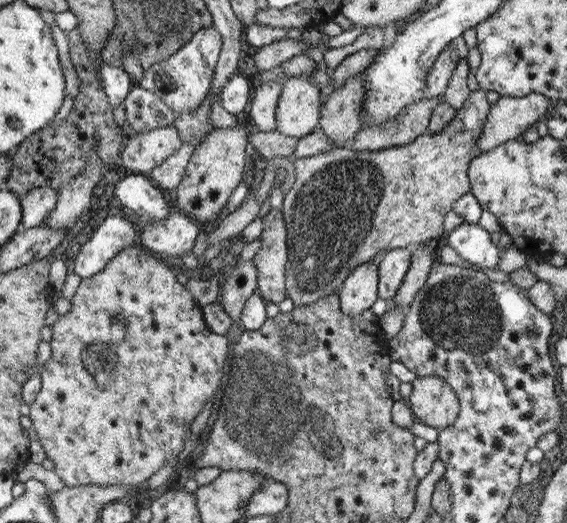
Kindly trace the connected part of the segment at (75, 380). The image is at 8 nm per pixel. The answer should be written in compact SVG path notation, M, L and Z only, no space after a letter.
M126 248L126 250L118 252L98 274L94 274L90 278L82 278L80 286L76 288L70 302L72 302L70 312L60 316L58 322L52 326L52 330L54 330L52 342L50 342L52 356L44 366L38 368L40 370L40 392L36 394L36 400L30 404L30 412L28 412L32 428L38 436L36 444L42 446L46 460L50 460L54 464L54 472L66 484L66 488L74 488L74 486L82 486L82 484L140 486L140 484L148 482L158 468L164 468L164 464L168 464L168 460L172 462L182 452L184 422L196 418L204 400L210 398L218 388L218 380L222 376L222 364L224 364L224 356L226 356L226 336L214 334L202 320L200 306L192 300L188 290L174 280L174 274L168 268L164 268L164 264L150 258L148 254L144 254L138 248Z

